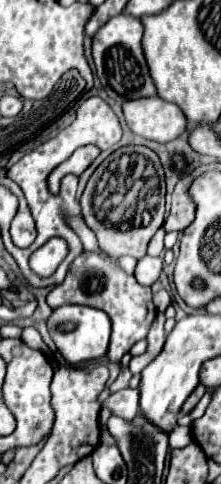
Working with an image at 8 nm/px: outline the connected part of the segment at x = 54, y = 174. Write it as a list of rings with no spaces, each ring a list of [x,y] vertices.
[[[92,144],[82,146],[82,148],[75,150],[66,162],[58,164],[58,166],[50,172],[50,176],[48,176],[48,190],[56,196],[56,194],[60,192],[60,180],[62,180],[66,174],[76,174],[76,176],[80,176],[80,174],[92,164],[92,160],[94,160],[99,153],[100,148],[98,148],[98,146],[92,146]]]

